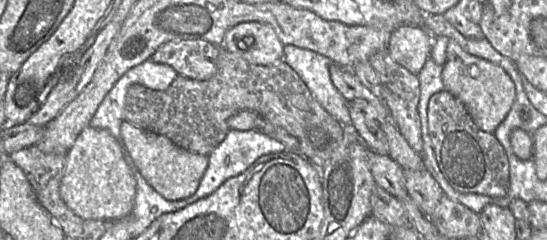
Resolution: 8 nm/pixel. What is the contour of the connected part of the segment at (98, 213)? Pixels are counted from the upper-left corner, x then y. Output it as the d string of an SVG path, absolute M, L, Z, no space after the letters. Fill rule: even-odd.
M87 126L78 135L66 153L60 195L68 208L85 220L118 220L131 212L136 195L136 181L125 161L120 142L107 130Z

